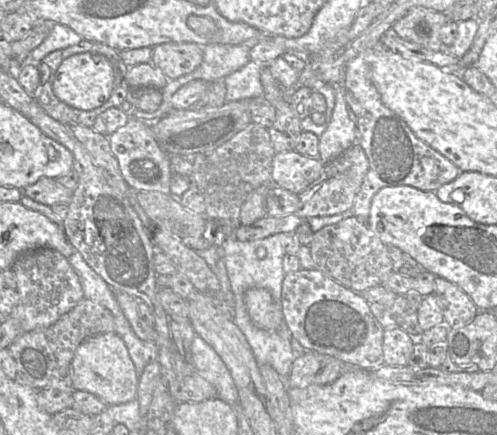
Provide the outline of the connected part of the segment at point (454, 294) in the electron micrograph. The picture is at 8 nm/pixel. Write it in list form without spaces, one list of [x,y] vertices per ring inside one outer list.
[[[436,277],[434,295],[442,308],[444,324],[449,329],[465,326],[479,313],[479,309],[464,290],[441,277]]]

